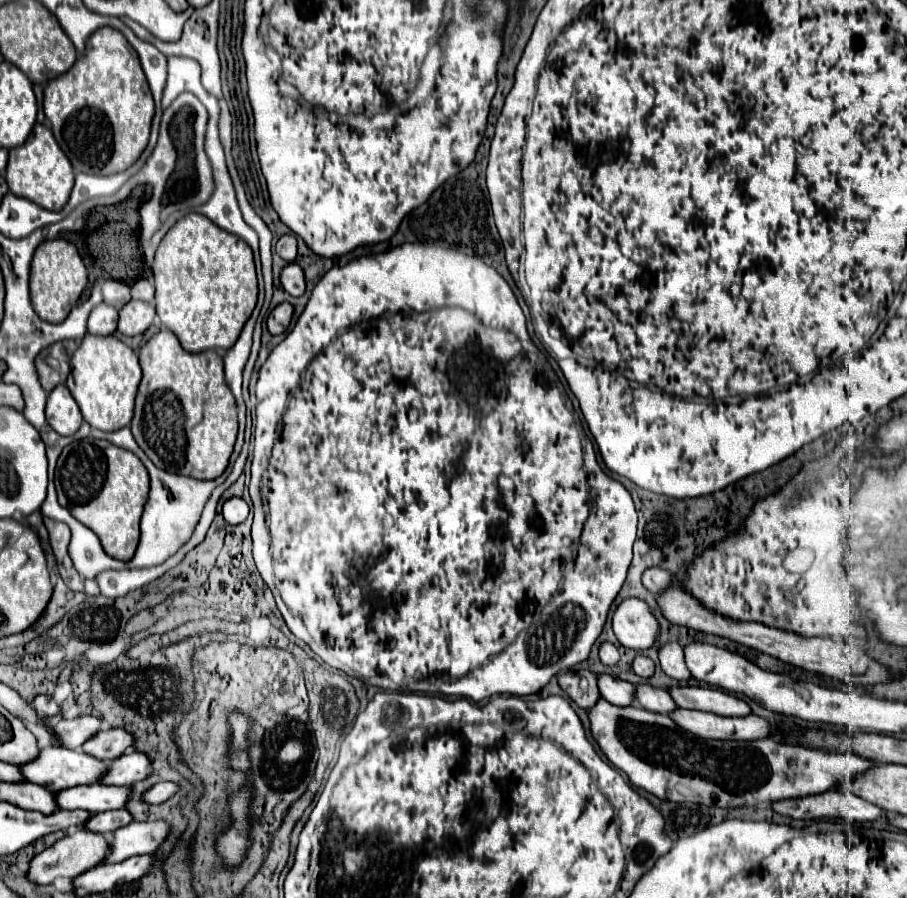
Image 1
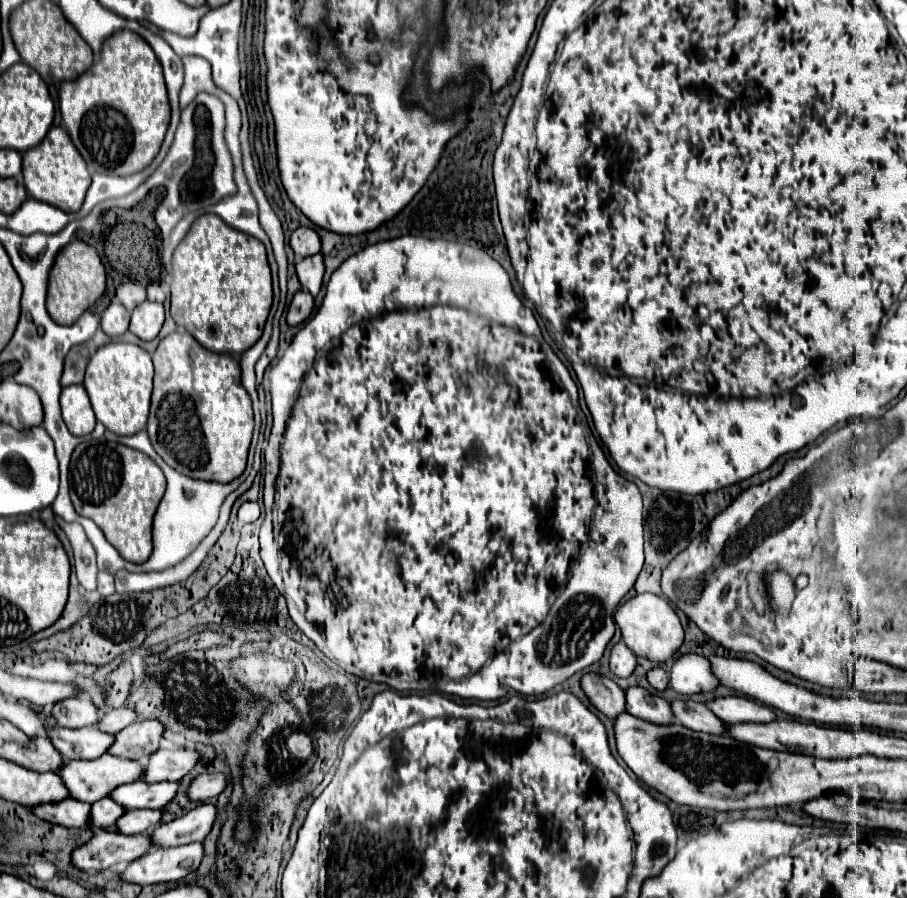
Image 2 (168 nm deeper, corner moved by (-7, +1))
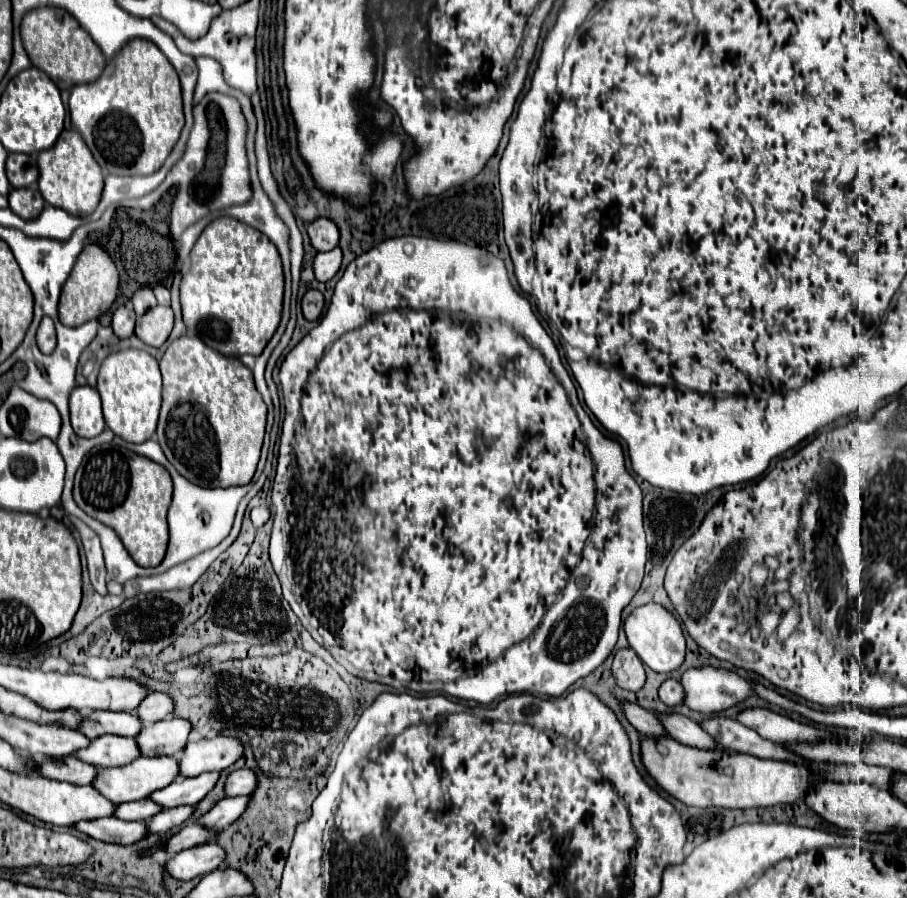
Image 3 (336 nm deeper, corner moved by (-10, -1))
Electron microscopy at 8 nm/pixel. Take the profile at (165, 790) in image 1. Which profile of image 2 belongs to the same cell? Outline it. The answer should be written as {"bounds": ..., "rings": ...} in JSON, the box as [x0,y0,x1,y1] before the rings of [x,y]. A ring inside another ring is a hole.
{"bounds":[187,774,225,802],"rings":[[[199,774],[191,780],[187,788],[187,798],[193,802],[207,802],[213,796],[219,796],[225,788],[223,774]]]}

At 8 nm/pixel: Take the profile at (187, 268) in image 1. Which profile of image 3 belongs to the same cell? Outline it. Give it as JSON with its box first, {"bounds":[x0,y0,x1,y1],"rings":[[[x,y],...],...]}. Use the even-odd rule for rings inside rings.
{"bounds":[180,216,284,358],"rings":[[[220,216],[210,222],[200,234],[198,242],[192,248],[192,266],[182,278],[180,286],[180,302],[182,316],[188,328],[188,334],[198,336],[210,348],[240,358],[244,354],[260,356],[264,346],[274,336],[280,318],[282,318],[282,296],[284,296],[284,272],[276,246],[268,240],[268,236],[260,234],[256,228],[242,224],[240,220]]]}

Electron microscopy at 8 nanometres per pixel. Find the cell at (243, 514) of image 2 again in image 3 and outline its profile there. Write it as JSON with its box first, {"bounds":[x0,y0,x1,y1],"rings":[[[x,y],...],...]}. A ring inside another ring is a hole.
{"bounds":[252,506,270,528],"rings":[[[258,506],[258,508],[252,508],[252,524],[256,526],[256,528],[260,528],[262,524],[266,524],[268,522],[268,518],[270,518],[270,510],[268,510],[268,506]]]}

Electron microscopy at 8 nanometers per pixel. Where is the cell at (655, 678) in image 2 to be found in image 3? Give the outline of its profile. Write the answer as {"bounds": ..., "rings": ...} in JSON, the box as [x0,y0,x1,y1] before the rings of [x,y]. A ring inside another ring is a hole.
{"bounds":[660,680,684,706],"rings":[[[666,680],[662,686],[660,686],[660,700],[666,704],[666,706],[680,706],[684,702],[684,688],[678,680]]]}

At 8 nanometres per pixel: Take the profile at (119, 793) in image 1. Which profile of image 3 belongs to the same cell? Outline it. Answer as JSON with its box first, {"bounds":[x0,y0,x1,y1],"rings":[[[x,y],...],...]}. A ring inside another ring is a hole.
{"bounds":[150,772,220,808],"rings":[[[206,772],[194,778],[178,778],[170,786],[156,790],[150,800],[164,808],[176,808],[182,804],[198,804],[218,782],[220,772]]]}

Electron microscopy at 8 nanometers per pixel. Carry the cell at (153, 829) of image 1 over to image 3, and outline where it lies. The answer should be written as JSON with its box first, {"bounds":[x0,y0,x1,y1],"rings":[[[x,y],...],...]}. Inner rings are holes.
{"bounds":[198,796,250,830],"rings":[[[236,796],[236,798],[224,798],[220,800],[210,812],[206,812],[198,824],[208,826],[210,830],[224,830],[228,828],[236,818],[240,818],[240,814],[244,814],[246,806],[250,802],[250,796]]]}

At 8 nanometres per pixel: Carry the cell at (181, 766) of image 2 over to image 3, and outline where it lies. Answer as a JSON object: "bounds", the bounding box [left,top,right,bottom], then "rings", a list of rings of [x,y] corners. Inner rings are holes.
{"bounds":[180,734,244,776],"rings":[[[218,734],[212,740],[188,742],[180,758],[182,776],[198,776],[204,772],[222,772],[244,756],[244,744],[236,736]]]}

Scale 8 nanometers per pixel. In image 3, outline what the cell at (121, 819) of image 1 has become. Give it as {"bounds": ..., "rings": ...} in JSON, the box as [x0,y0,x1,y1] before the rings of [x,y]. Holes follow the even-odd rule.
{"bounds":[148,806,196,834],"rings":[[[176,806],[176,808],[162,810],[160,814],[156,814],[154,818],[148,820],[148,830],[152,834],[164,834],[164,832],[184,824],[194,814],[194,810],[196,810],[196,806]]]}

